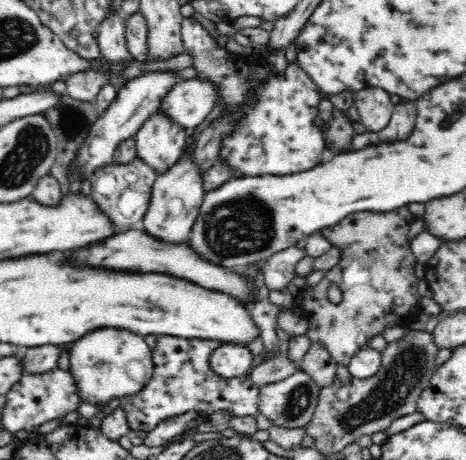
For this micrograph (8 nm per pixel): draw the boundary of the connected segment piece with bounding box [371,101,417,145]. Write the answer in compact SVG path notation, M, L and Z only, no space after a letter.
M412 101L396 105L388 126L384 126L380 132L371 134L372 145L408 141L415 128L416 120L417 109Z

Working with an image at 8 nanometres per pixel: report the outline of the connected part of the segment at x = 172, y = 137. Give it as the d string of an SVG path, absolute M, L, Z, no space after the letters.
M162 113L156 114L150 120L144 122L142 128L135 135L136 157L153 168L157 176L166 175L172 166L176 165L186 152L188 143L186 140L185 129L178 125L174 125L168 117Z

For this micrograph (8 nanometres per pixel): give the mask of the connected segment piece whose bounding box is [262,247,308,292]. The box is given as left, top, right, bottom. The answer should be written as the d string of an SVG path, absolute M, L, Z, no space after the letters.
M297 247L278 252L262 263L266 286L272 292L286 290L295 276L295 267L307 258L306 250Z

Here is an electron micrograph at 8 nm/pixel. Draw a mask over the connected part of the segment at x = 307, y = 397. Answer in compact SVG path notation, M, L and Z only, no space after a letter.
M299 370L286 380L260 387L257 409L274 426L305 428L312 418L320 394L313 380Z

